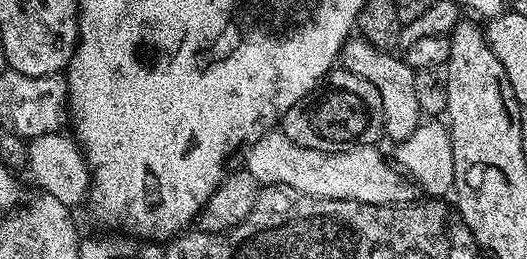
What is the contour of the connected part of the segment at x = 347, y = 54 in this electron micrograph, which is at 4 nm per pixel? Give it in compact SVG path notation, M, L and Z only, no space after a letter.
M353 36L349 38L343 46L343 51L340 54L340 61L342 67L353 72L354 75L361 76L369 83L373 84L377 88L377 92L380 93L382 98L382 124L384 135L389 139L391 138L392 143L398 144L409 138L417 125L421 122L421 111L417 104L417 92L414 91L415 71L411 70L407 64L403 62L402 57L398 55L393 56L394 53L377 49L376 46L369 44L363 40L362 37Z

